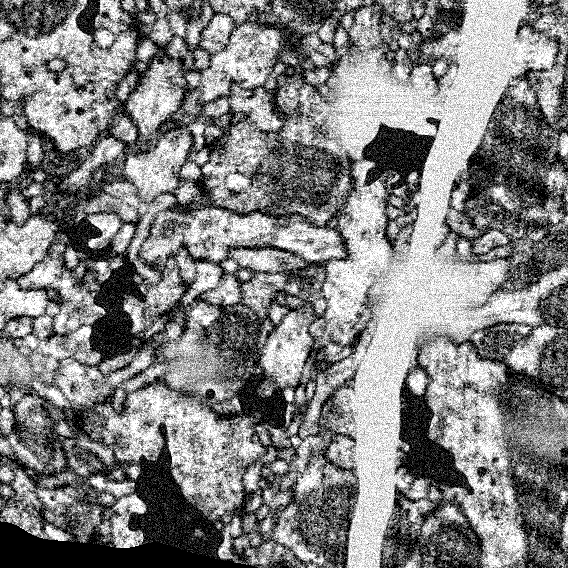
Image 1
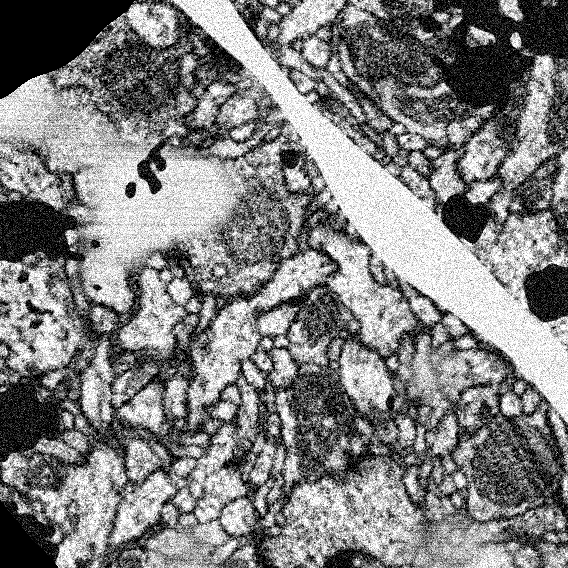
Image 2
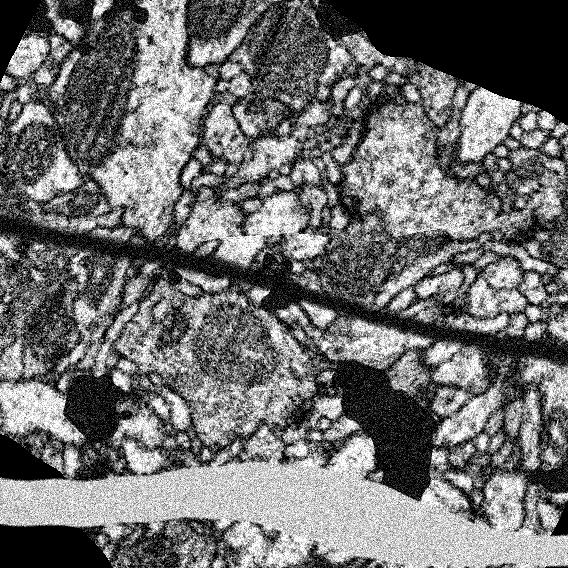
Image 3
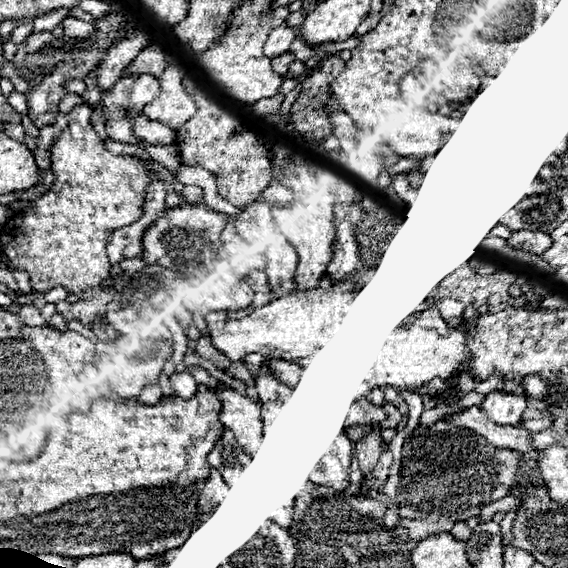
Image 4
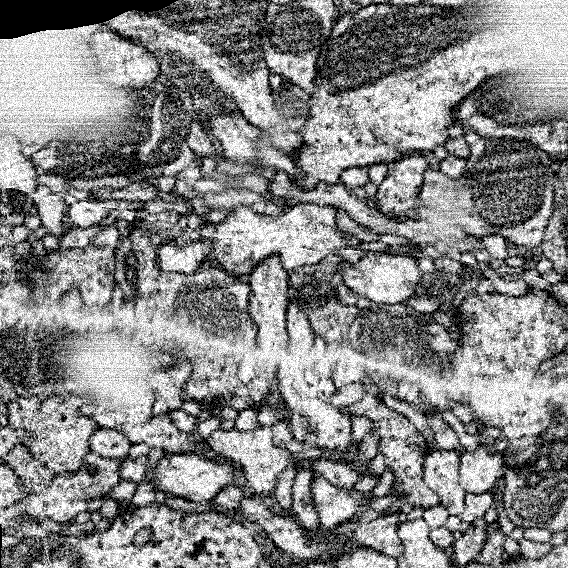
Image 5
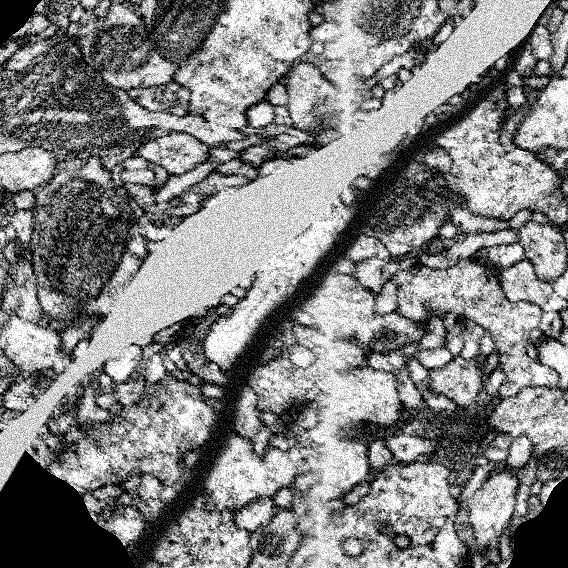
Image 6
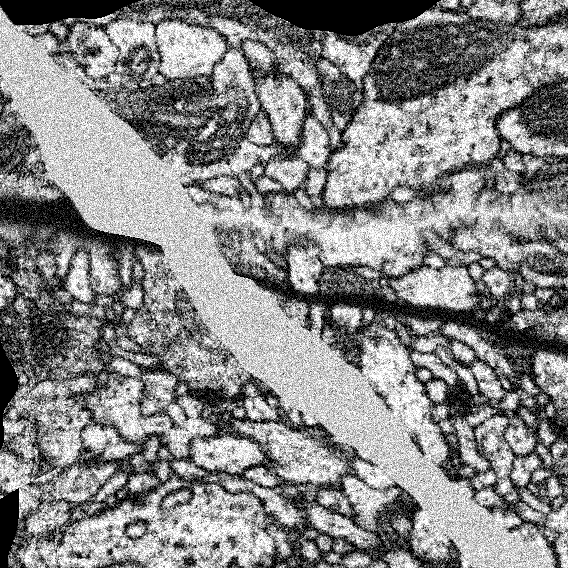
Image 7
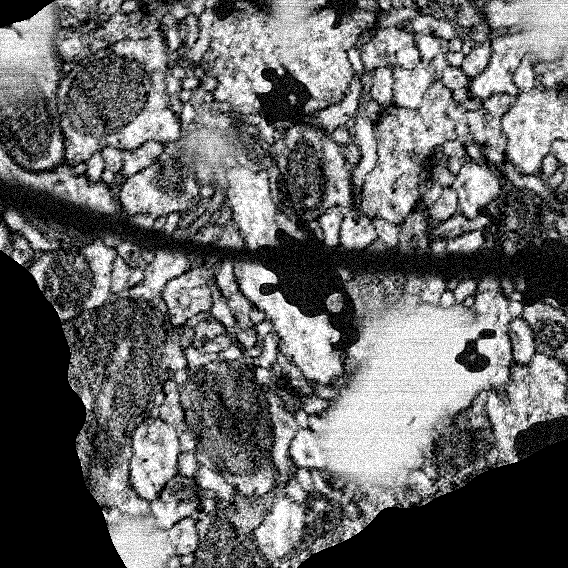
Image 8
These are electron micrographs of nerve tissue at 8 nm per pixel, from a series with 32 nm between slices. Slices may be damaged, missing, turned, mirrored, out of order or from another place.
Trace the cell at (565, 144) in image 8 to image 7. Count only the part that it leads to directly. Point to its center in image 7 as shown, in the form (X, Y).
(358, 560)

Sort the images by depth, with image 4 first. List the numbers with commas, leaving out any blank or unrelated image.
4, 8, 6, 1, 5, 2, 3, 7

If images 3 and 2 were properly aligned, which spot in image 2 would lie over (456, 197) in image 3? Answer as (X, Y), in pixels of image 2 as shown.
(320, 552)

